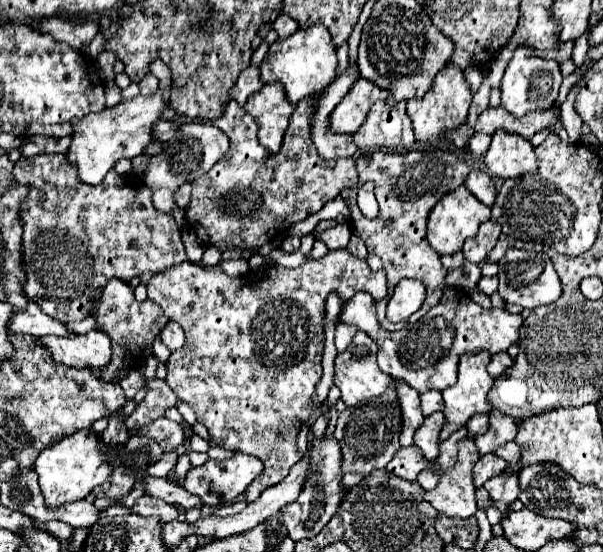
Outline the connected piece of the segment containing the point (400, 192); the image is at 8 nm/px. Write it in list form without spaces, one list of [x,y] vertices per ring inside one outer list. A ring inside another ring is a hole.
[[[427,147],[419,151],[409,153],[383,153],[375,151],[369,155],[361,155],[357,159],[357,171],[359,171],[359,185],[357,189],[345,189],[341,197],[351,207],[351,227],[353,231],[365,241],[369,253],[375,253],[383,261],[383,269],[387,273],[387,299],[377,303],[377,319],[387,331],[397,331],[403,325],[395,325],[385,317],[385,307],[391,297],[393,287],[399,283],[399,279],[419,279],[427,287],[427,299],[421,307],[421,311],[415,315],[415,319],[421,319],[437,301],[441,299],[443,287],[445,287],[445,275],[447,269],[439,261],[439,253],[429,247],[425,241],[425,225],[427,215],[433,209],[433,205],[449,191],[463,185],[465,177],[469,175],[469,165],[459,159],[453,151],[447,147]],[[437,149],[437,151],[435,151]],[[373,181],[375,183],[375,195],[379,201],[379,215],[375,219],[367,219],[361,215],[357,207],[357,191],[363,183]]]

